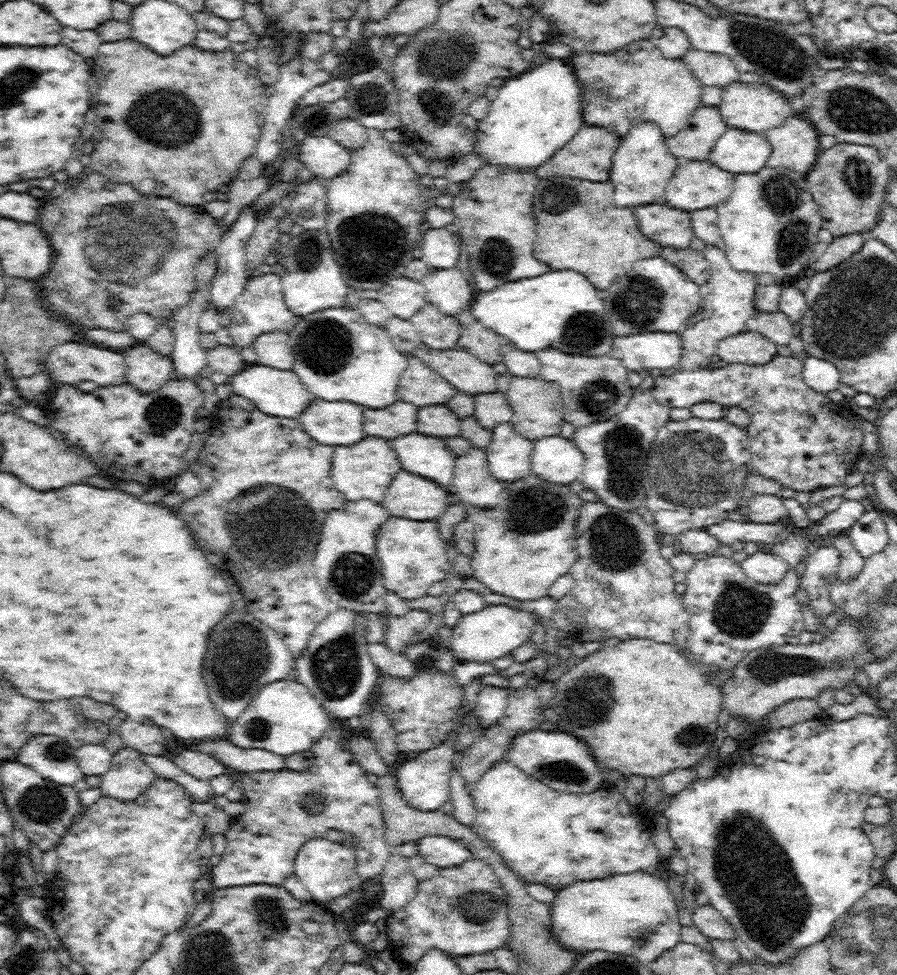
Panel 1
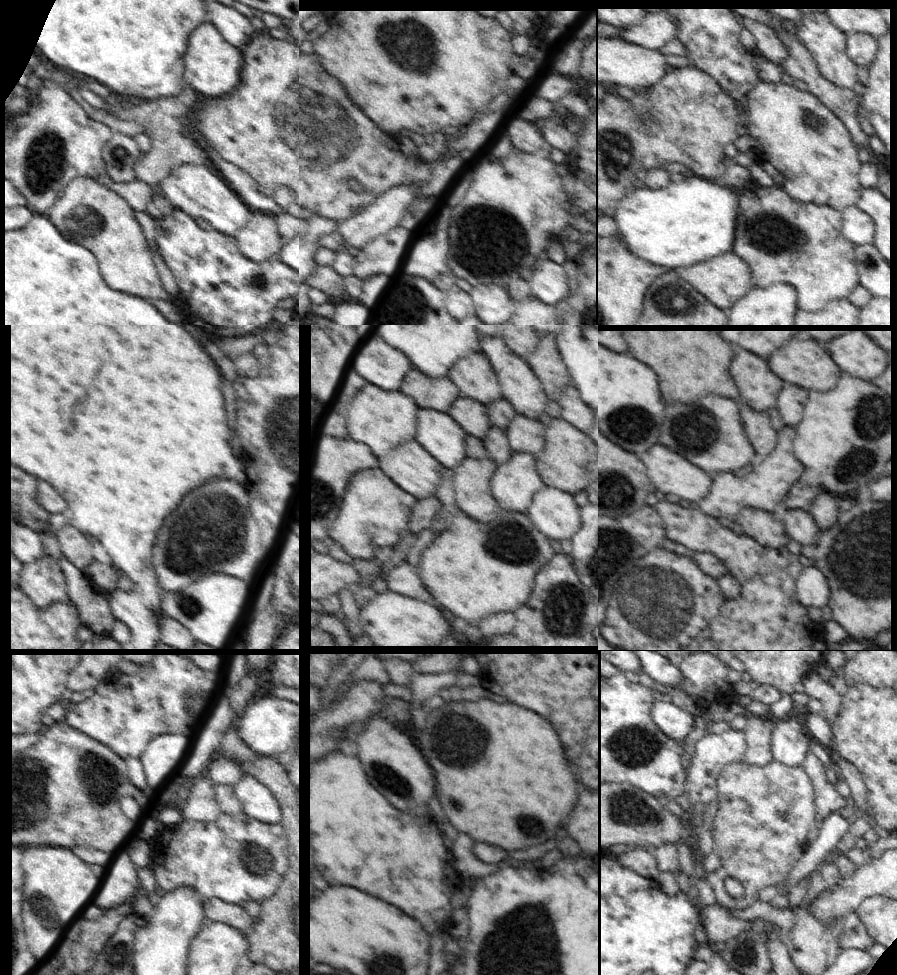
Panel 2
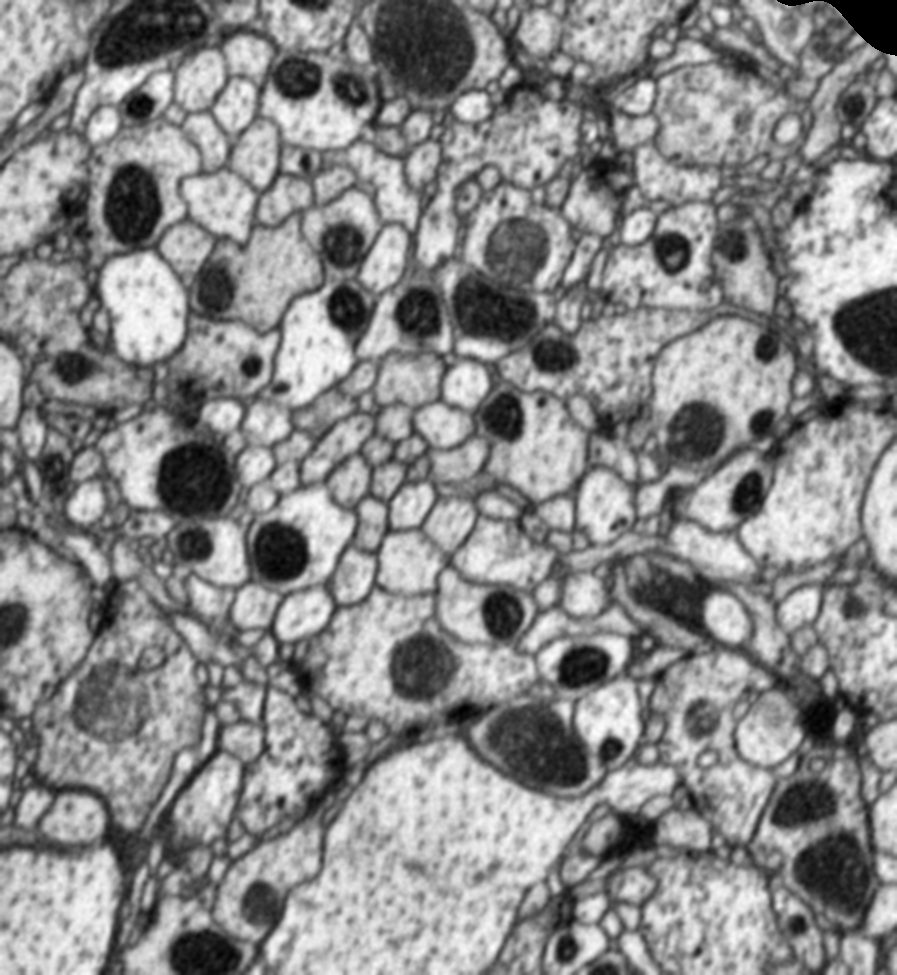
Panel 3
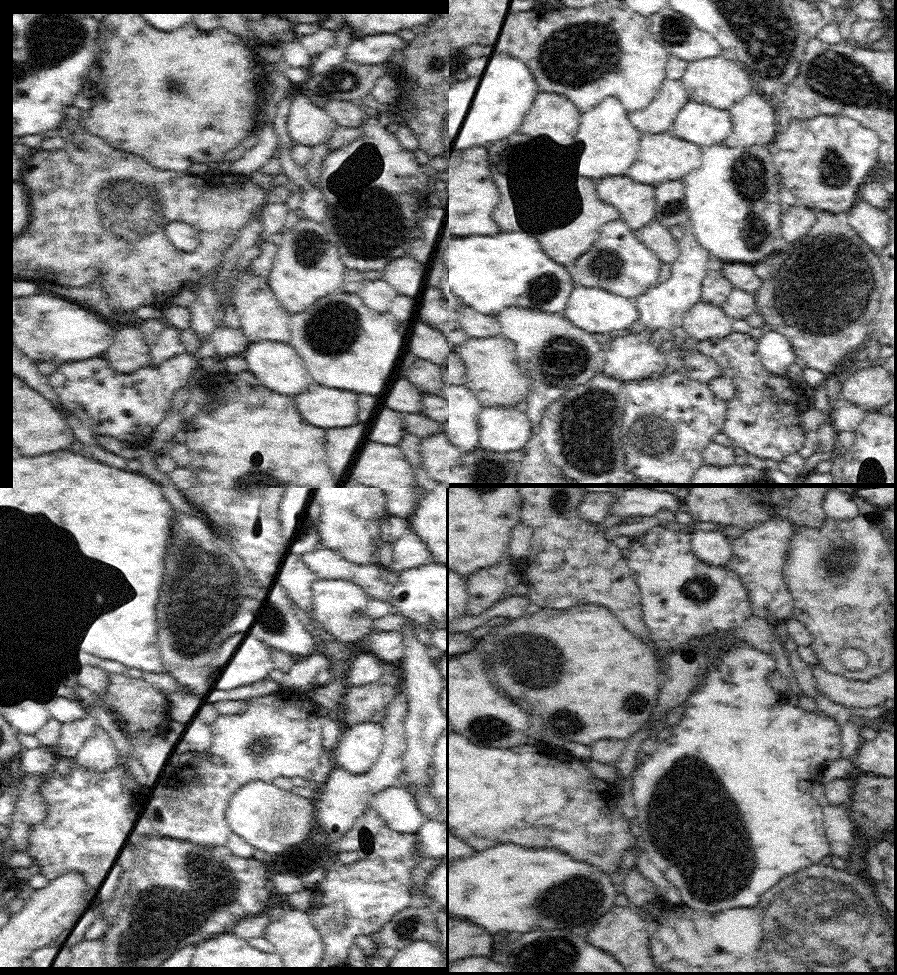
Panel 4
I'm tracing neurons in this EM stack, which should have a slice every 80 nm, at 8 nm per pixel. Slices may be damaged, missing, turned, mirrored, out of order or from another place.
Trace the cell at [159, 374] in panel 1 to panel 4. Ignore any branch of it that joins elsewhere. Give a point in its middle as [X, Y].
[131, 354]

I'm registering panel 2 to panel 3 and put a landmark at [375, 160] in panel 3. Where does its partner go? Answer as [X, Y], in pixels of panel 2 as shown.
[774, 482]

